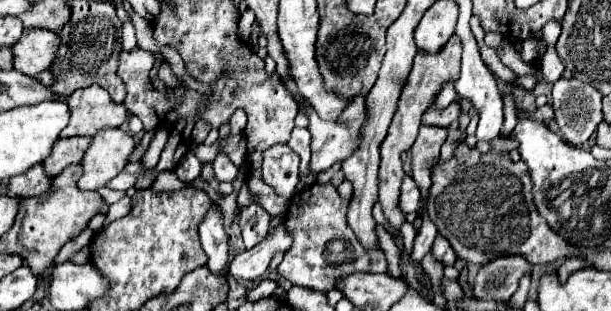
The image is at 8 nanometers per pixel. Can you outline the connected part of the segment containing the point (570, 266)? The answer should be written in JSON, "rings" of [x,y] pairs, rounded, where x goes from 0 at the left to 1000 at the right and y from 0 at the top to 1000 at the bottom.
{"rings":[[[946,826],[926,833],[923,852],[913,865],[913,891],[917,891],[917,904],[926,904],[933,878],[939,878],[939,871],[946,871],[946,865],[953,865],[953,859],[962,859],[962,846],[953,839],[953,833],[946,833]]]}

